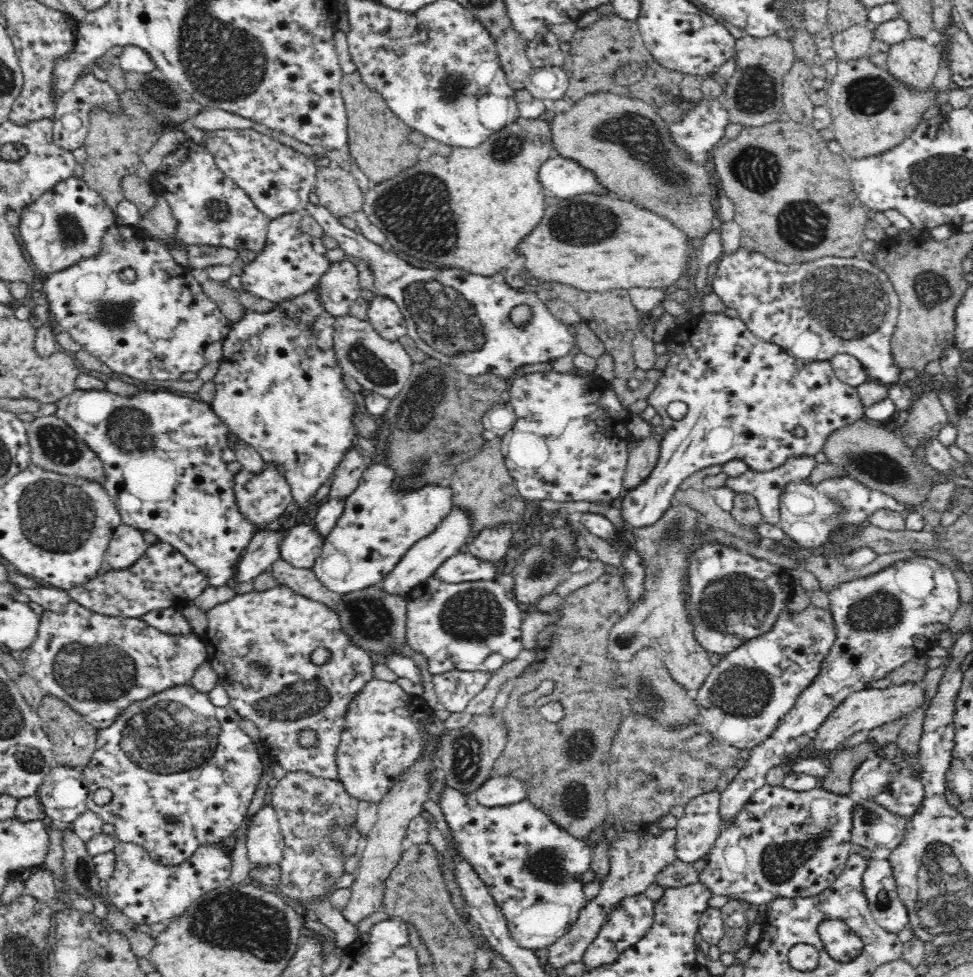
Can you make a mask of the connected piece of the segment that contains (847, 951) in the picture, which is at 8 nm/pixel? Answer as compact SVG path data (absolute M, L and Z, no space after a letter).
M830 918L818 924L818 934L825 949L835 961L854 960L863 944L861 938L843 920Z

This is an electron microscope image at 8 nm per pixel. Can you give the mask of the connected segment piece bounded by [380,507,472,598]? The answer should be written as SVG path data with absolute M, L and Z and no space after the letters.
M453 507L450 510L450 514L444 518L444 521L433 534L423 537L422 540L416 542L405 553L405 556L396 564L396 567L380 583L382 589L388 592L388 595L406 598L416 585L433 576L434 571L450 556L461 552L463 546L467 545L470 540L470 532L472 532L472 527L470 527L468 512L464 512L461 508Z

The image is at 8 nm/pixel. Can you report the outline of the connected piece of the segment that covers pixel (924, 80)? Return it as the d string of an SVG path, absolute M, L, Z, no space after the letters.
M911 38L896 45L890 45L888 60L884 68L898 81L908 85L915 92L926 92L941 68L942 55L936 46L924 39Z

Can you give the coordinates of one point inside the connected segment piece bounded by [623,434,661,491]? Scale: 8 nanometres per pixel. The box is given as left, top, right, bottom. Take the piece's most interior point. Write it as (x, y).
(641, 460)

